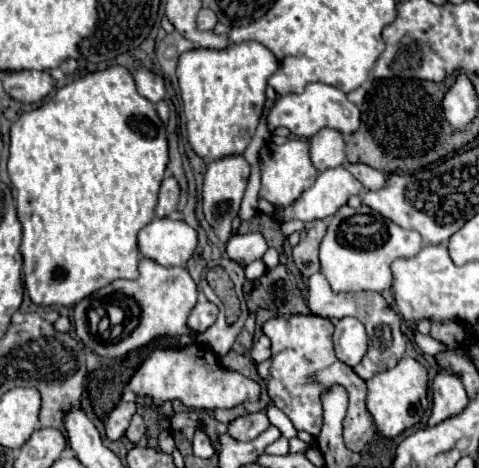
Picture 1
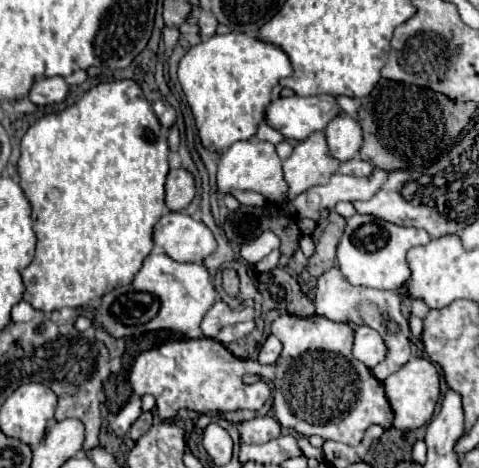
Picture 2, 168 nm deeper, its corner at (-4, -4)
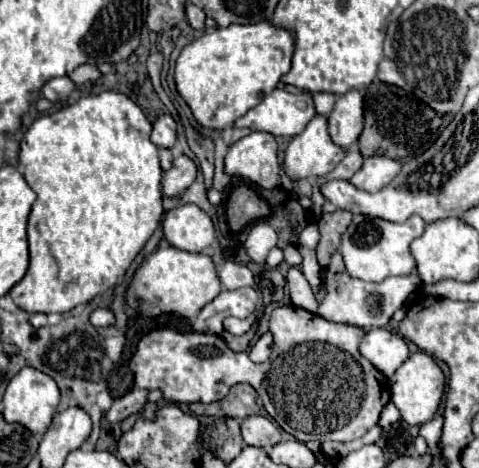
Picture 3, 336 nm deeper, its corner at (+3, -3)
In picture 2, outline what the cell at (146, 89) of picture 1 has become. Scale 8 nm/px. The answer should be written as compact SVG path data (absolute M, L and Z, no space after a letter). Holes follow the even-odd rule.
M165 98L155 100L153 110L155 110L155 114L163 126L171 126L175 122L175 110L173 110L173 106L169 106L169 102Z

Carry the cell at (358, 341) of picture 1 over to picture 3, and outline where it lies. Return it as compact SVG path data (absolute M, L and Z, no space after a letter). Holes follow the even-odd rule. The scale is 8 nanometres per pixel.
M372 329L360 343L360 353L386 377L392 377L394 371L408 359L410 349L402 337L388 329Z

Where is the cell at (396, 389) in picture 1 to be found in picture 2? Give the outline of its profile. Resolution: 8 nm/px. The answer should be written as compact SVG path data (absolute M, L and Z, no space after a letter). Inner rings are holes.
M411 358L399 372L391 374L383 382L383 386L385 386L387 400L391 404L391 410L395 414L393 426L397 430L417 430L431 420L441 390L439 390L439 374L427 358Z

